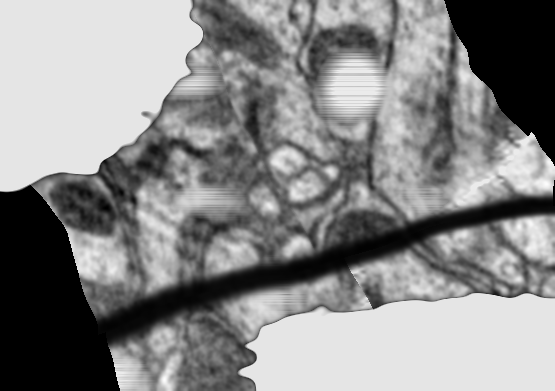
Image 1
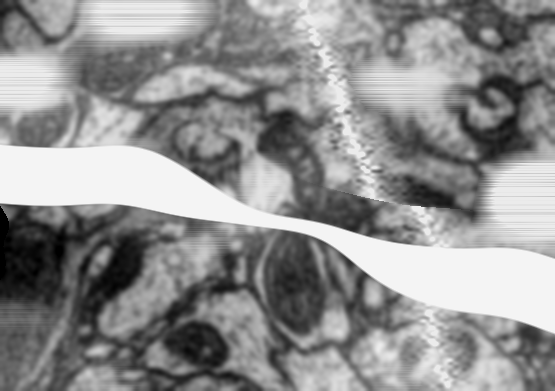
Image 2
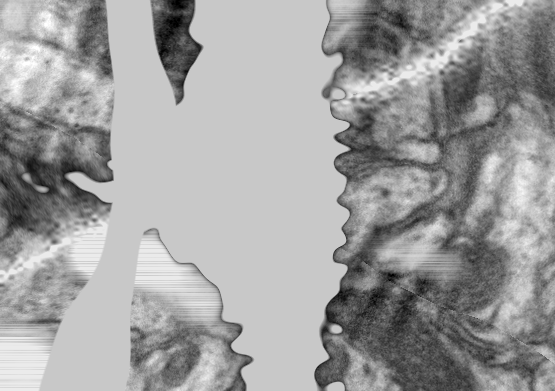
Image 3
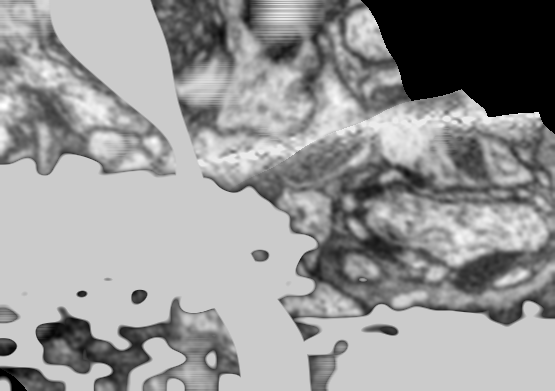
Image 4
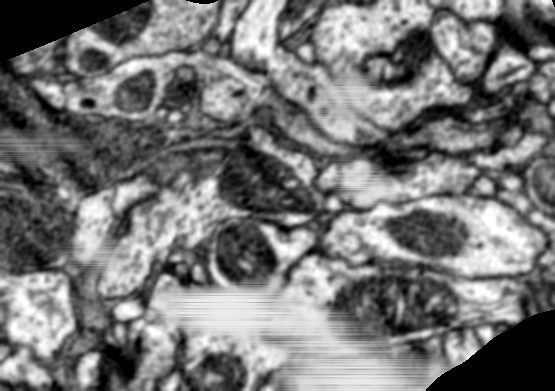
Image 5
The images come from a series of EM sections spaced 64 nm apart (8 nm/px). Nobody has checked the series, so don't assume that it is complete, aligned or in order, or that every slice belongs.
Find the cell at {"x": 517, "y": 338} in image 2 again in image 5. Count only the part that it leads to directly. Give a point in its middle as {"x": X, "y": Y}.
{"x": 484, "y": 184}

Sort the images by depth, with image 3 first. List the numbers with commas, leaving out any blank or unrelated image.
3, 5, 2, 4, 1

